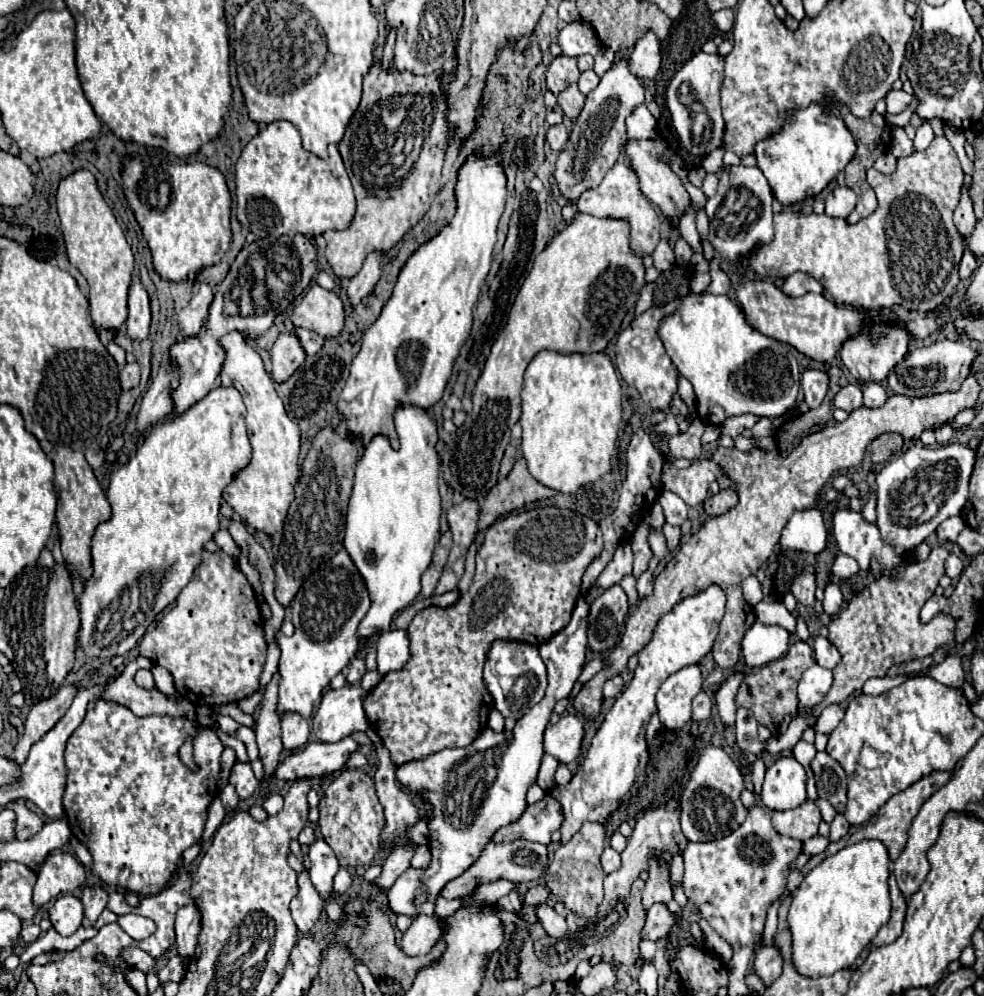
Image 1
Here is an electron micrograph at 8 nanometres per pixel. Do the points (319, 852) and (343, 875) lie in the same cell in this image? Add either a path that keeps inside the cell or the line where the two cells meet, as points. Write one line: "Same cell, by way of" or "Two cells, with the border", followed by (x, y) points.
Two cells, with the border (341, 867), (338, 873), (336, 873), (332, 885), (332, 893), (334, 893), (334, 895), (341, 896)

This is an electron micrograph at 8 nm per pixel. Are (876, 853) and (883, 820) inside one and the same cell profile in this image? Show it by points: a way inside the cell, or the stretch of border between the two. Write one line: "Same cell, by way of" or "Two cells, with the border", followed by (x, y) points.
Two cells, with the border (806, 876), (814, 867), (822, 863), (826, 857), (835, 855), (840, 849), (864, 839), (879, 839), (888, 848), (890, 859), (893, 862)

